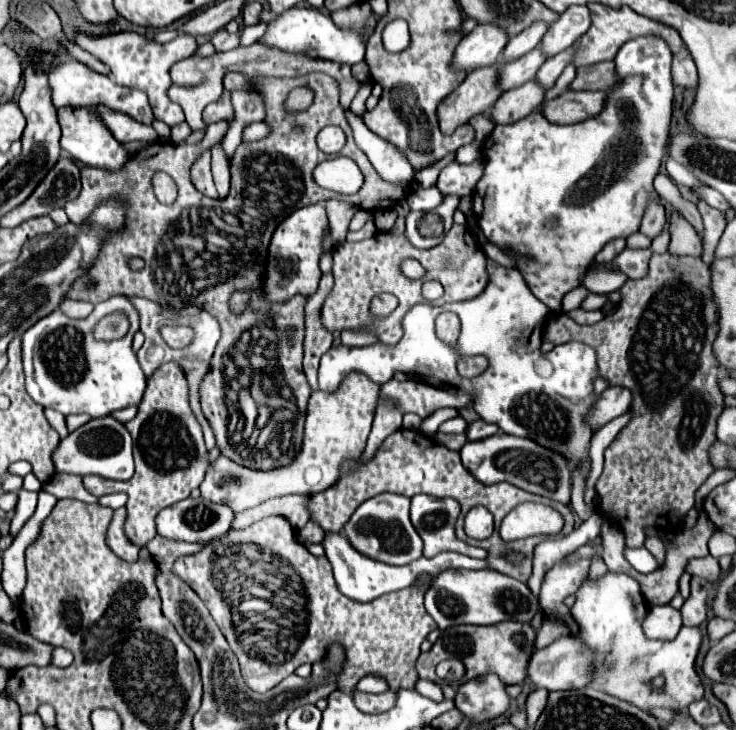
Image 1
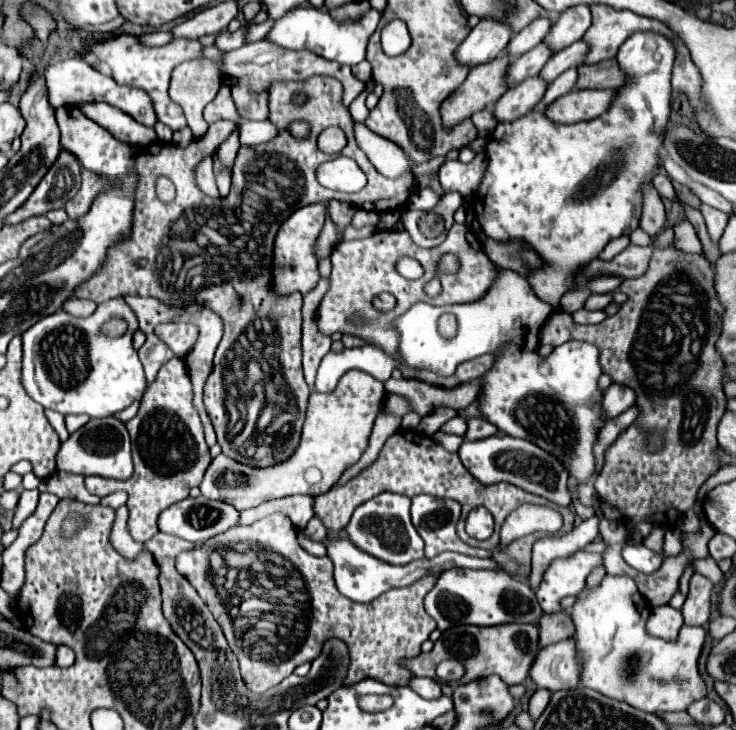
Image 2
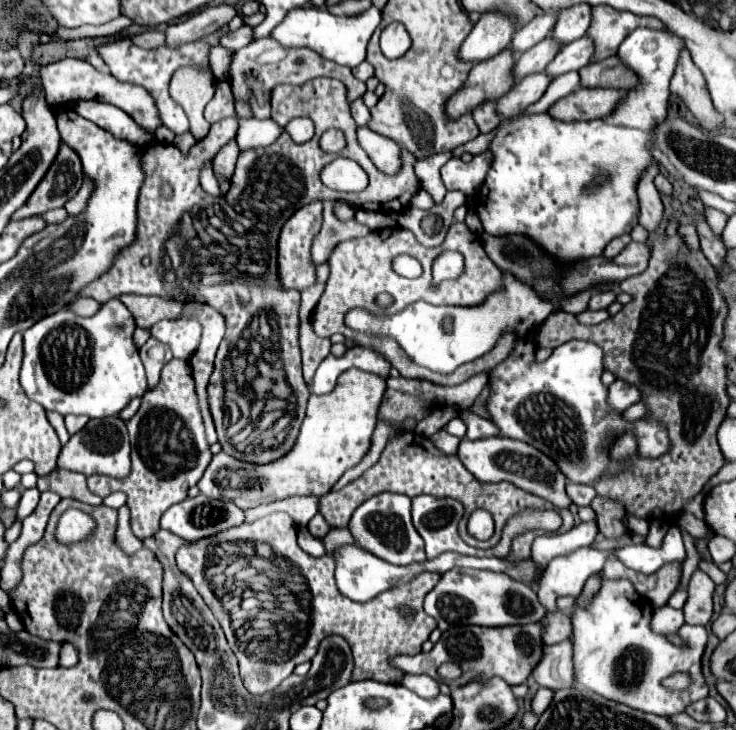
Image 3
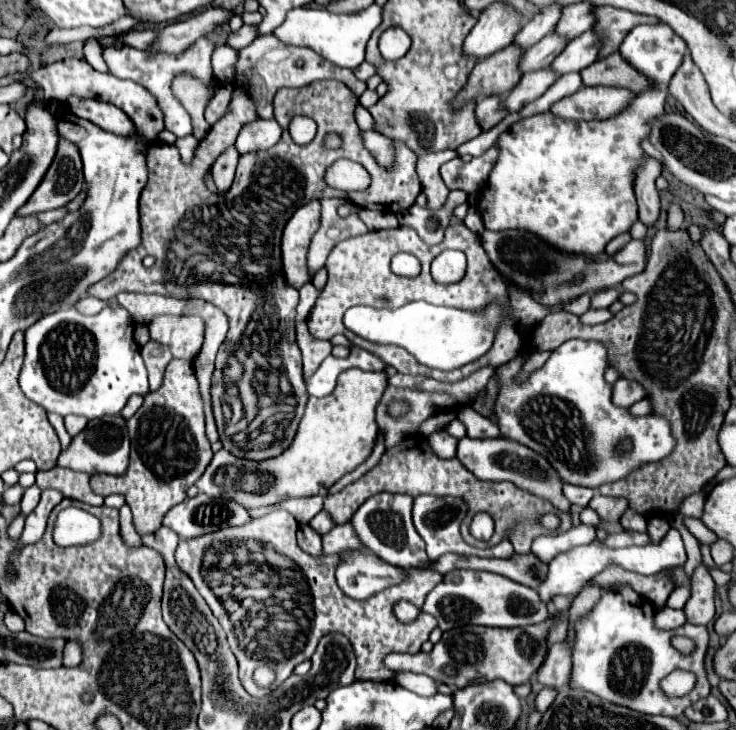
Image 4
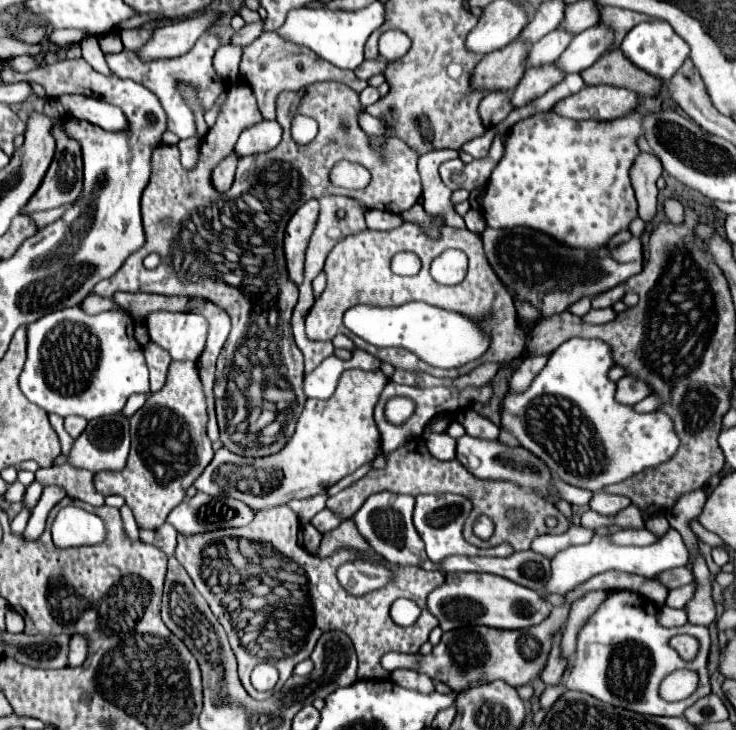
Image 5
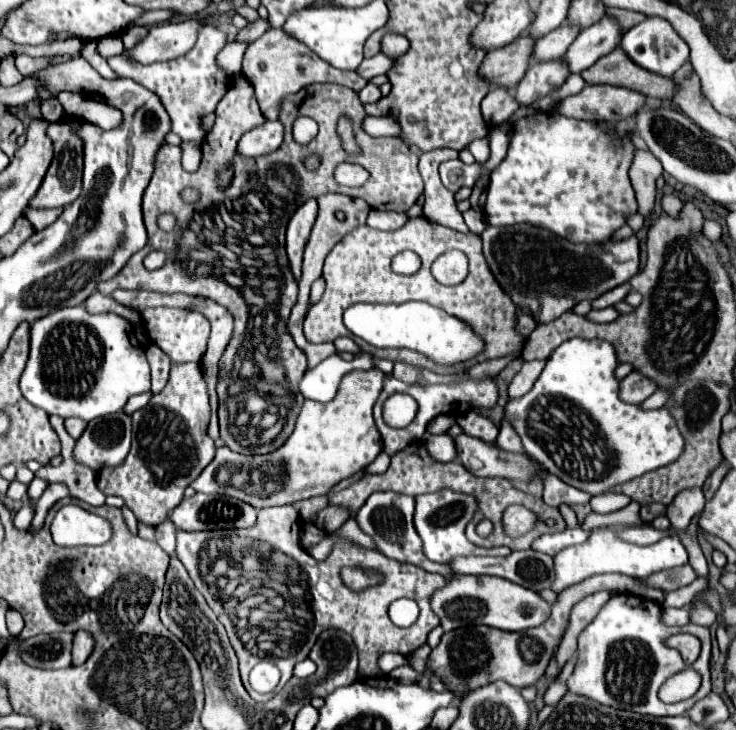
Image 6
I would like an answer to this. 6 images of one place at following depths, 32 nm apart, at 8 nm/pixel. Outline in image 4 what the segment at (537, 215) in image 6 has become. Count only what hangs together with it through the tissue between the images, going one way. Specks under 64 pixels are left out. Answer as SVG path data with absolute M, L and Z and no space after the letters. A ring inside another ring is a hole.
M666 24L636 26L620 44L620 56L652 82L640 96L634 96L630 100L624 112L608 120L590 122L562 120L558 116L552 116L550 112L544 112L534 114L530 118L520 118L508 130L504 130L496 138L498 160L478 198L478 214L482 216L486 230L526 230L560 252L592 256L604 252L606 244L614 236L630 232L632 224L638 220L634 174L636 168L640 168L640 162L648 158L648 154L642 150L642 142L650 134L650 120L664 114L668 82L674 76L686 52L688 48L684 40L676 36Z

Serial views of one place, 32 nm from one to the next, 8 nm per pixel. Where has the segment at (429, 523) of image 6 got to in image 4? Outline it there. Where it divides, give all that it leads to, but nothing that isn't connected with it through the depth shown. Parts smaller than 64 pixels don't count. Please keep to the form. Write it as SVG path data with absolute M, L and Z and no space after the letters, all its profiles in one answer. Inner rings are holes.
M416 496L414 498L414 508L412 508L412 518L414 518L414 526L418 530L418 534L422 536L422 540L426 542L426 554L428 560L438 560L442 554L446 552L454 552L454 554L464 554L464 556L480 556L480 557L496 557L509 558L513 555L514 549L510 540L504 538L500 544L487 548L472 548L470 544L466 544L460 536L460 522L466 516L466 504L460 498L452 498L452 496L444 496L444 498L436 498L436 496Z

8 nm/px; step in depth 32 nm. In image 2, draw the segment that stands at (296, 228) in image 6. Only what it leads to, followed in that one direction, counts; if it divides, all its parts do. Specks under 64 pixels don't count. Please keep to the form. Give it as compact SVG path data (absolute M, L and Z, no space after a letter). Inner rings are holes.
M322 202L308 204L296 210L286 222L282 222L272 248L272 290L276 294L280 296L288 296L292 292L306 294L318 284L320 272L316 258L316 240L322 232L324 222L326 222L326 206Z

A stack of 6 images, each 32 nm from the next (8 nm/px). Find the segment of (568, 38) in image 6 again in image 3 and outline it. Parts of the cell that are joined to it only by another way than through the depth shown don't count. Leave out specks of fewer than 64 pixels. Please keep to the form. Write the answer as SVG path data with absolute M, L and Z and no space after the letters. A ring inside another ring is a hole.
M544 38L540 44L530 48L528 52L520 54L514 62L514 68L512 68L516 82L528 74L542 72L544 66L548 64L548 60L552 60L552 56L556 56L556 50L560 50L560 46L556 42L552 42L552 38Z

